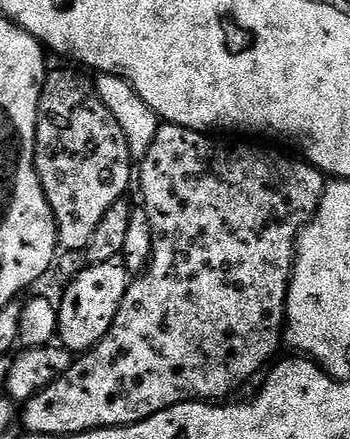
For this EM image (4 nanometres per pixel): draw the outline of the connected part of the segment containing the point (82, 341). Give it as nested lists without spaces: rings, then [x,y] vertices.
[[[113,259],[100,264],[80,267],[74,277],[66,281],[63,297],[57,300],[59,310],[58,343],[71,351],[82,354],[96,348],[109,334],[113,326],[113,318],[117,318],[117,310],[121,306],[121,298],[125,298],[125,290],[129,283],[129,273],[122,259]]]

